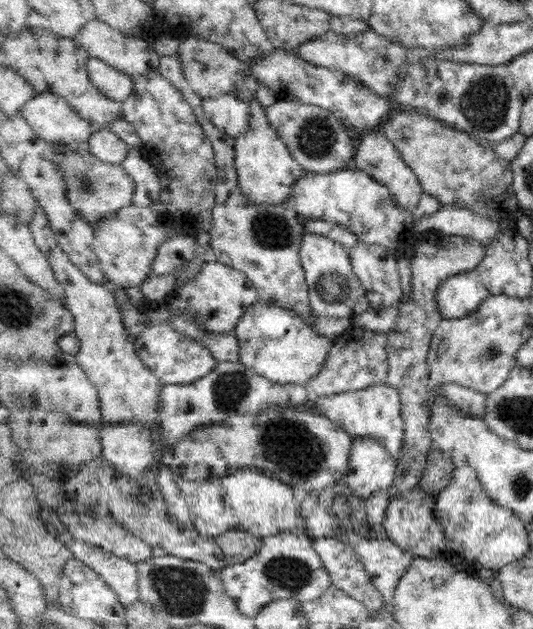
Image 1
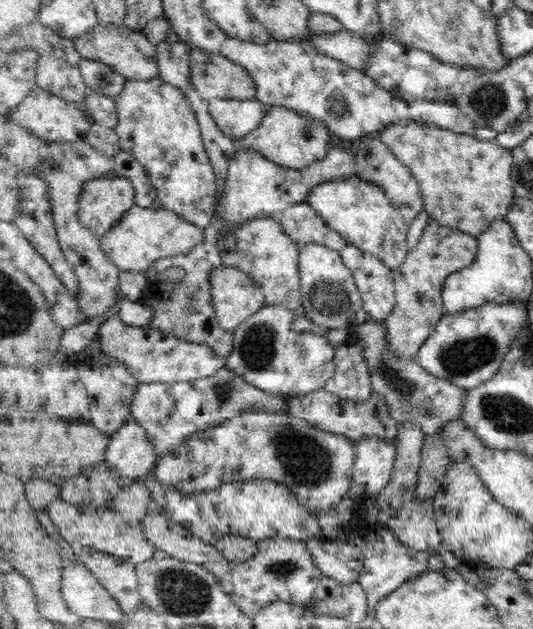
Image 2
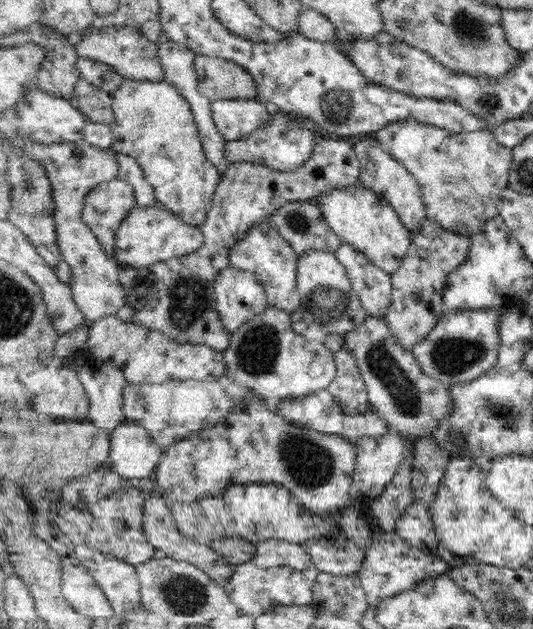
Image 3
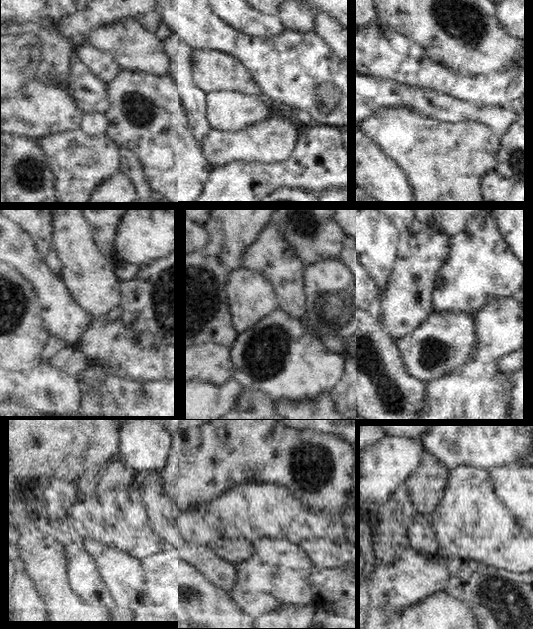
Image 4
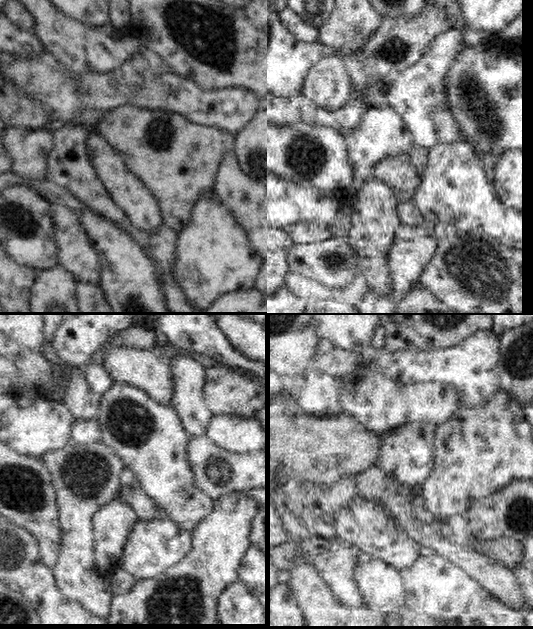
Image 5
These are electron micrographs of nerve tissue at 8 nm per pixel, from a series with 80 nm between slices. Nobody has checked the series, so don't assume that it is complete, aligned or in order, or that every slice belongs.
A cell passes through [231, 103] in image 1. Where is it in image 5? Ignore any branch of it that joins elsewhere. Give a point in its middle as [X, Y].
[240, 435]

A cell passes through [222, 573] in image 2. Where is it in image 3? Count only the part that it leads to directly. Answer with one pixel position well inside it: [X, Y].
[160, 530]

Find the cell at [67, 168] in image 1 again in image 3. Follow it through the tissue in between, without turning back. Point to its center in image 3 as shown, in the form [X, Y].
[108, 206]

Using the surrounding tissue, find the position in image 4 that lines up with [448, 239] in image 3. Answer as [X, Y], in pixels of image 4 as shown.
[438, 239]

